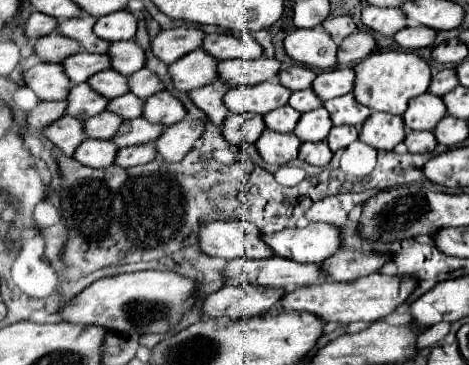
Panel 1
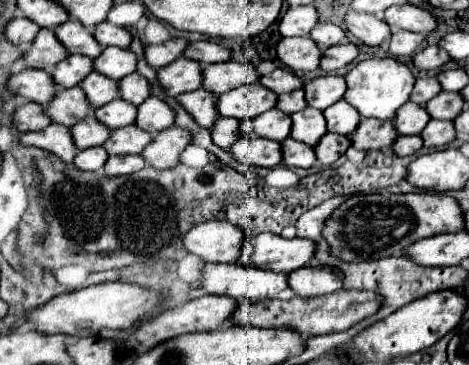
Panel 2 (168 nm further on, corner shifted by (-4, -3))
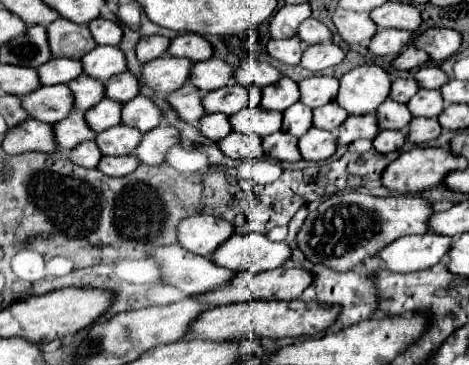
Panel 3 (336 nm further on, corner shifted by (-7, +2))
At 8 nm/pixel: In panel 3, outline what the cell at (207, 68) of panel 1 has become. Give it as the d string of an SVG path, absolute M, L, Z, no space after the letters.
M162 55L154 61L148 61L142 65L142 77L140 81L154 89L156 93L172 93L180 89L188 79L188 69L192 67L186 59L174 59L168 55Z

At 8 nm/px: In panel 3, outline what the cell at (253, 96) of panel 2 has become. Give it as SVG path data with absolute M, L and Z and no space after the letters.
M238 83L226 85L222 89L210 91L202 97L202 107L206 113L238 113L240 109L248 105L258 105L260 103L260 91L254 87L242 87Z

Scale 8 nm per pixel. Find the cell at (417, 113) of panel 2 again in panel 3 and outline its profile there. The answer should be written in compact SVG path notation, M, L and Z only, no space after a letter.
M386 99L376 109L376 119L378 119L380 129L404 129L404 127L408 127L408 121L412 119L412 115L408 113L406 105Z

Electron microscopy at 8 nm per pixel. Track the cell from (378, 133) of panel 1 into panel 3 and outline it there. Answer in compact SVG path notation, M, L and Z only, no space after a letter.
M364 115L364 117L348 117L338 131L338 143L340 145L350 145L356 139L372 139L380 127L376 125L374 115Z

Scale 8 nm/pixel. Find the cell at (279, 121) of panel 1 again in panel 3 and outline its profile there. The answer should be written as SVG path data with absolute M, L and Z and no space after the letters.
M246 107L234 115L230 115L230 125L232 131L246 133L246 135L272 135L282 129L282 113L276 111L266 111L260 107Z

